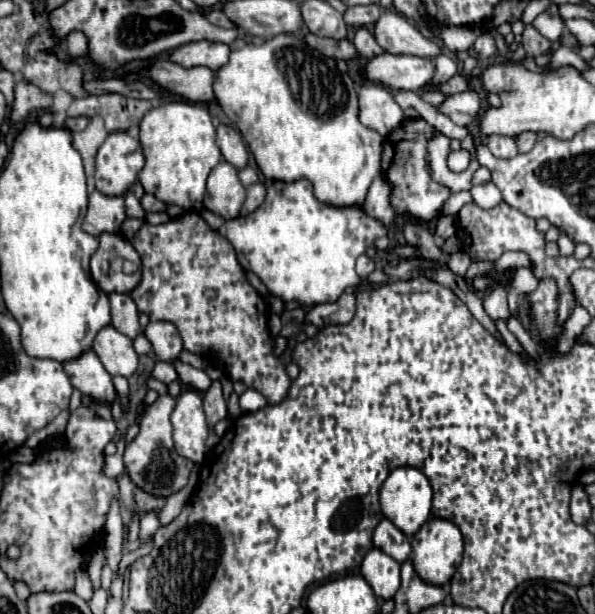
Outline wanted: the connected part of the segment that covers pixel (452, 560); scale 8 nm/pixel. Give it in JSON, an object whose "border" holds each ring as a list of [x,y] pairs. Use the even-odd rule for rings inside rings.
{"border":[[[429,518],[425,522],[425,526],[421,526],[421,530],[413,536],[411,546],[413,546],[413,554],[411,554],[413,566],[415,566],[417,574],[421,574],[421,578],[425,578],[425,582],[433,582],[437,586],[443,586],[451,580],[455,568],[461,564],[463,536],[451,520]]]}

